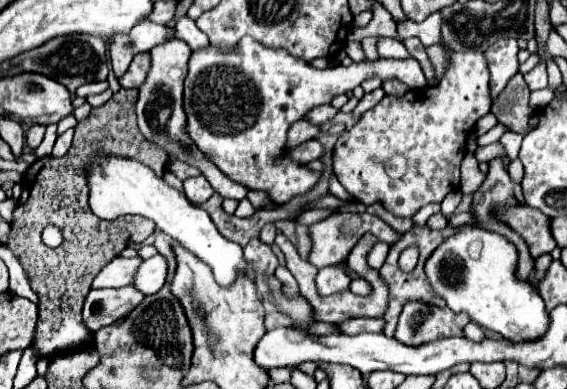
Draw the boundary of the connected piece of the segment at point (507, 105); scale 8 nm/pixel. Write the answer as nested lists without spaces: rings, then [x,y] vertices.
[[[516,74],[508,82],[508,86],[500,92],[500,96],[492,102],[492,114],[510,132],[524,136],[524,132],[536,128],[536,112],[528,106],[528,98],[530,90],[522,74]]]

